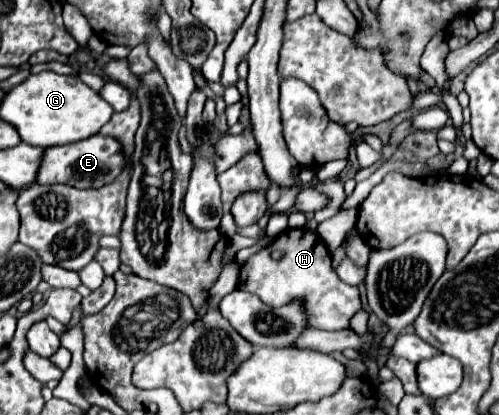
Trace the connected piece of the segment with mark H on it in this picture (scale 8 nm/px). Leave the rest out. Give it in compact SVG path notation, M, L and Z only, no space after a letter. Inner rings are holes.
M290 228L274 238L270 246L252 254L240 268L238 288L256 294L268 306L284 306L292 300L300 300L304 304L304 312L308 312L308 326L316 330L350 328L350 318L362 310L358 288L338 278L332 268L332 256L326 242L316 230L308 228ZM274 250L284 250L284 258L274 260L270 256Z

